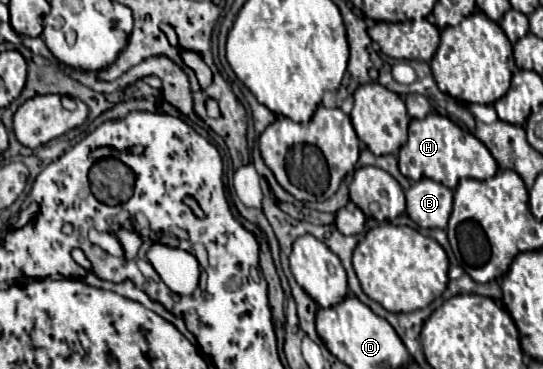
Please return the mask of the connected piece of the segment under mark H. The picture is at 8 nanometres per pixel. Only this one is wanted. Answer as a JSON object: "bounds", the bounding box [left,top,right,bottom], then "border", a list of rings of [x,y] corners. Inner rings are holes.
{"bounds":[398,112,498,190],"border":[[[430,112],[424,120],[412,120],[408,127],[408,142],[400,148],[398,154],[400,172],[410,180],[430,178],[434,182],[444,184],[446,188],[454,190],[460,178],[474,178],[474,180],[488,180],[498,172],[498,164],[488,152],[488,148],[470,132],[462,130],[450,118]]]}

